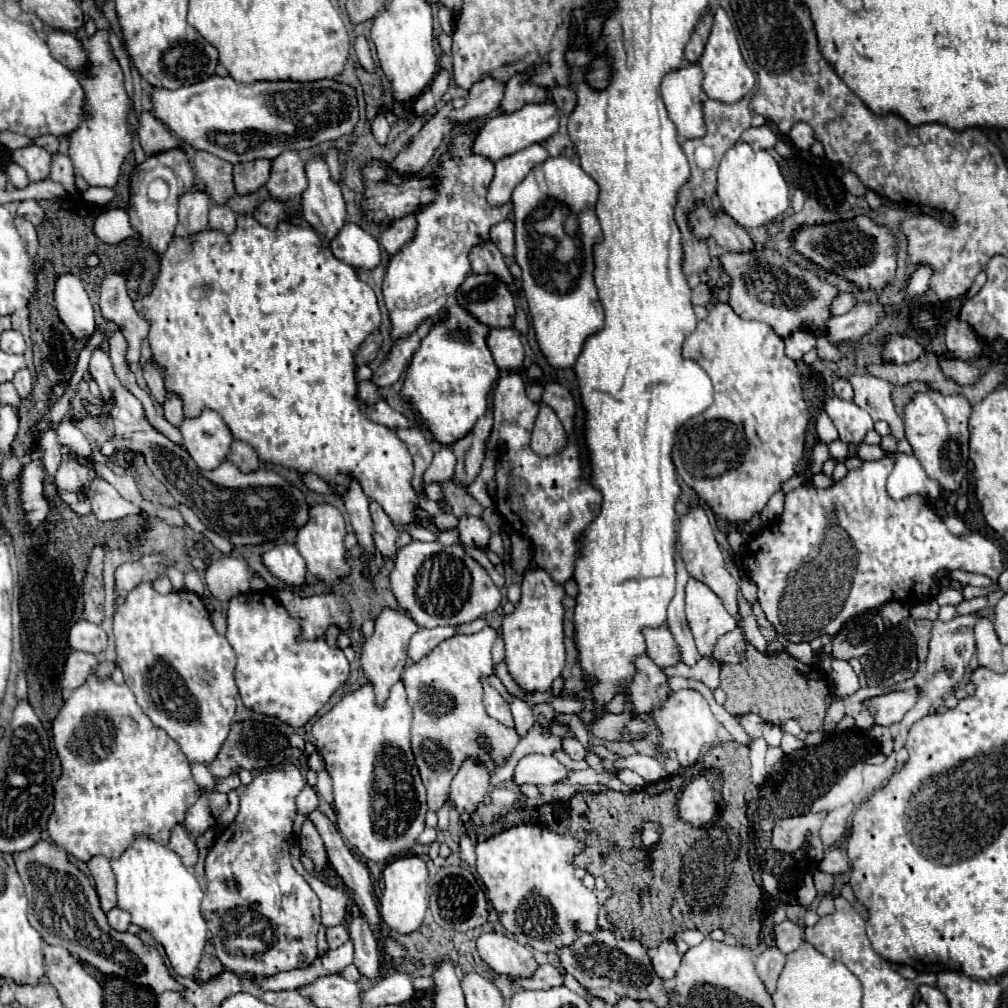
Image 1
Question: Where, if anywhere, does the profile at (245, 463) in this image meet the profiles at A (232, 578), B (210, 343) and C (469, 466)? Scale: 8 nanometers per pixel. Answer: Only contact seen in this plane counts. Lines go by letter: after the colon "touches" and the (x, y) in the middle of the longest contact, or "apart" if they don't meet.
A: apart
B: touches (252, 448)
C: apart

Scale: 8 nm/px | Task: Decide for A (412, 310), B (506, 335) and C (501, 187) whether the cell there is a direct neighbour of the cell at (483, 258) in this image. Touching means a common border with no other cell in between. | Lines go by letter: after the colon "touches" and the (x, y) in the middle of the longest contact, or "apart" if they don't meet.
A: touches (470, 249)
B: apart
C: apart

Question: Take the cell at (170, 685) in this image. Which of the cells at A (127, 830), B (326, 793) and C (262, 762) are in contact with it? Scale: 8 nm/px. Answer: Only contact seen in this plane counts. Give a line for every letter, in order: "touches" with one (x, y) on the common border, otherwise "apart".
A: touches (154, 724)
B: apart
C: touches (222, 743)

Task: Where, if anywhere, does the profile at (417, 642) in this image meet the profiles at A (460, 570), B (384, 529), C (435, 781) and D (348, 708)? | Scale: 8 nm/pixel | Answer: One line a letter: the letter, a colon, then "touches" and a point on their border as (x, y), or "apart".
A: touches (437, 626)
B: apart
C: touches (433, 648)
D: apart

